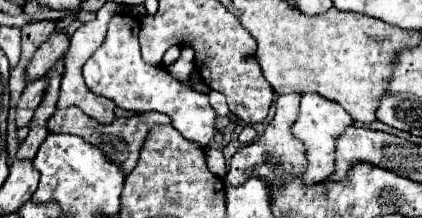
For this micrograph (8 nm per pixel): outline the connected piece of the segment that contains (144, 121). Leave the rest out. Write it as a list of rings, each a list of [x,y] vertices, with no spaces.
[[[67,107],[67,109],[57,109],[57,113],[49,119],[49,131],[77,135],[85,143],[99,145],[99,149],[105,153],[105,157],[109,157],[109,161],[113,161],[119,169],[123,169],[125,175],[129,175],[137,165],[139,151],[143,147],[143,141],[145,141],[149,129],[155,125],[161,125],[161,123],[171,123],[171,121],[163,113],[143,113],[139,117],[117,117],[111,125],[101,125],[95,119],[91,119],[89,115],[85,115],[81,109]]]

